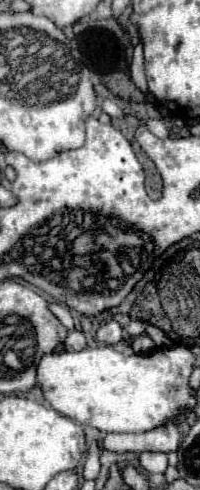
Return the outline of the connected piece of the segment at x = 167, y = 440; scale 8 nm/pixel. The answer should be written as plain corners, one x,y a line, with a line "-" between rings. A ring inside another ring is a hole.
168,421
160,429
152,429
148,433
118,433
116,441
112,441
112,433
104,435
104,449
116,453
144,453
144,451
176,451
180,445
178,427

